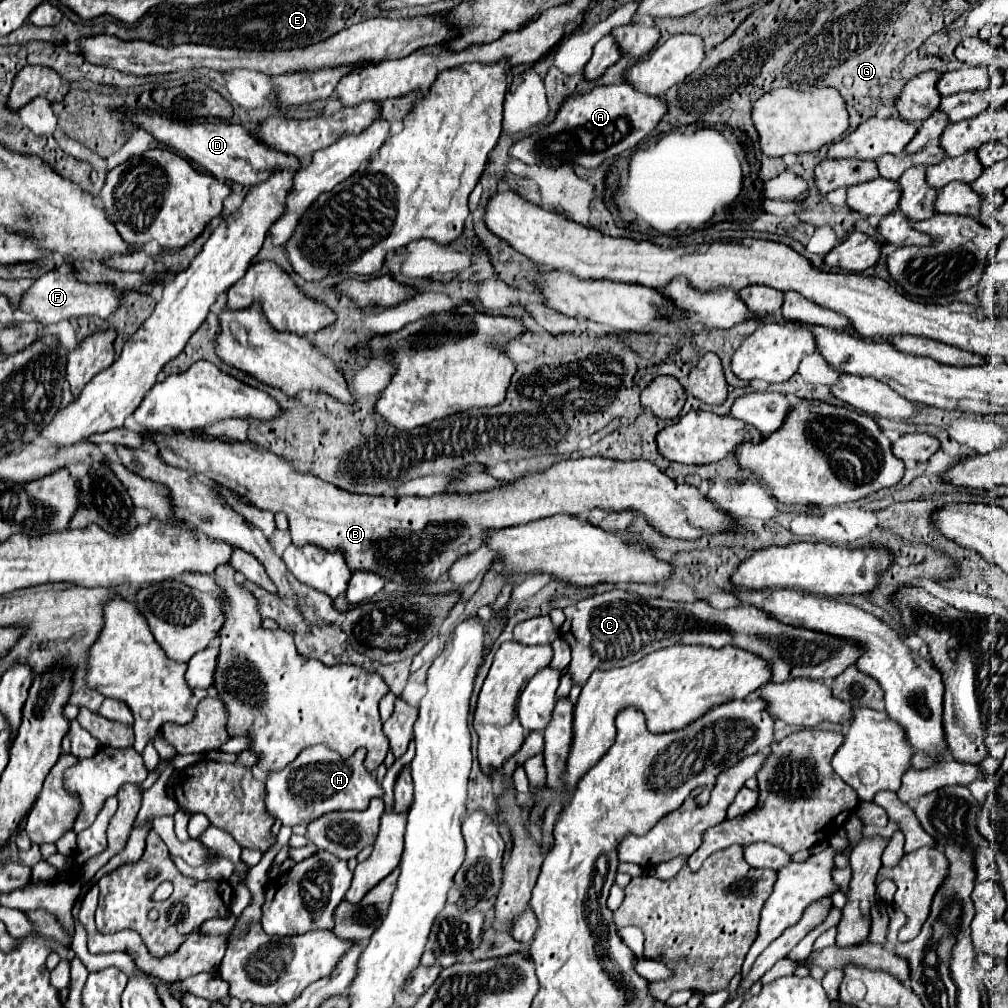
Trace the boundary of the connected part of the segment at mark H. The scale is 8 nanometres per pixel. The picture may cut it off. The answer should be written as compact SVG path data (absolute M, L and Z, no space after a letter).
M312 746L302 750L294 762L284 770L268 774L266 782L266 810L270 816L280 818L284 826L310 824L328 812L340 810L366 810L370 798L382 796L382 786L364 768L364 748L358 748L348 760L342 760L326 746Z

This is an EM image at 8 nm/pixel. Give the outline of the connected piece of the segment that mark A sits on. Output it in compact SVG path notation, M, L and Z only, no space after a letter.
M630 82L598 86L586 94L570 96L556 116L556 120L542 130L522 138L510 148L512 158L524 164L560 166L566 162L580 164L584 168L596 168L606 158L614 158L628 148L638 146L668 112L668 102L658 96L648 96L636 90Z

